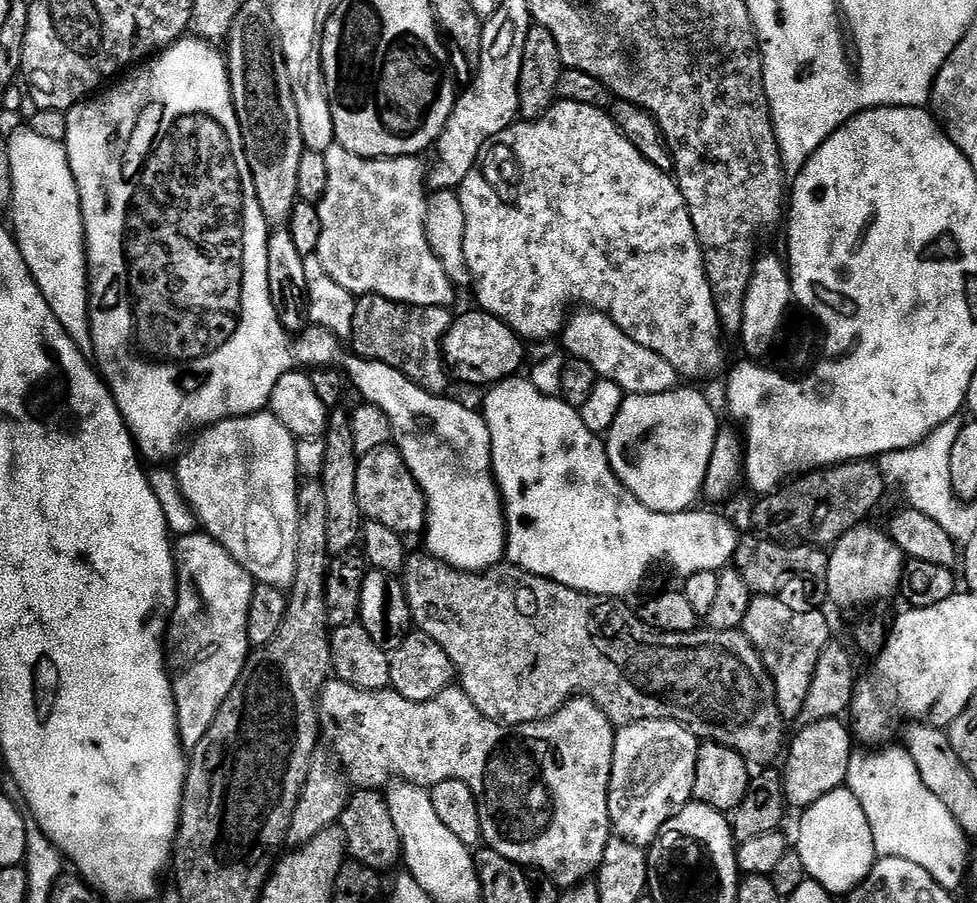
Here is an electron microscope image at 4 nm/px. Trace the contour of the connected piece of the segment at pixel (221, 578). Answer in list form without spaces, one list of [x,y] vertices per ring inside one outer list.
[[[207,534],[181,535],[174,548],[178,583],[176,611],[166,633],[166,663],[172,677],[180,742],[185,749],[192,750],[208,735],[208,739],[213,735],[244,672],[250,651],[248,619],[254,581],[248,571]]]

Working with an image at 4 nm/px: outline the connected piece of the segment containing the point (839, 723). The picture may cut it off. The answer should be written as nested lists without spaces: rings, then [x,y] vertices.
[[[843,719],[804,724],[801,729],[793,738],[792,745],[791,740],[787,745],[788,765],[782,769],[782,776],[788,779],[788,797],[796,810],[808,808],[814,802],[818,802],[818,798],[830,794],[836,788],[845,787],[848,767],[854,755],[854,736]]]

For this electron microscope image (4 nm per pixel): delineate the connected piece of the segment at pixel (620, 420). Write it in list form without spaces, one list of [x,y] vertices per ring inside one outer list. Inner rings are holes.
[[[677,386],[670,392],[654,392],[651,394],[628,394],[624,397],[624,404],[618,410],[618,418],[614,418],[611,428],[606,433],[606,451],[608,453],[608,461],[612,467],[612,473],[624,484],[630,494],[634,494],[634,498],[638,502],[642,502],[642,506],[646,506],[651,512],[658,513],[659,516],[673,516],[679,512],[689,511],[693,507],[692,504],[697,499],[701,499],[703,493],[703,483],[706,482],[706,474],[710,465],[711,454],[714,451],[714,444],[717,432],[722,428],[721,422],[716,421],[716,412],[708,405],[708,400],[700,392],[695,392],[695,387]]]

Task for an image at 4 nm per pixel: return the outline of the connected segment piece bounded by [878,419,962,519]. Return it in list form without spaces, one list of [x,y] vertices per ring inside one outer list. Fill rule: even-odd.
[[[959,419],[951,420],[935,428],[920,444],[879,457],[878,467],[885,481],[889,485],[900,484],[908,499],[907,507],[920,511],[926,518],[933,519],[937,510],[946,508],[957,500],[950,482],[950,449],[954,446],[954,438],[958,438],[961,427]]]

